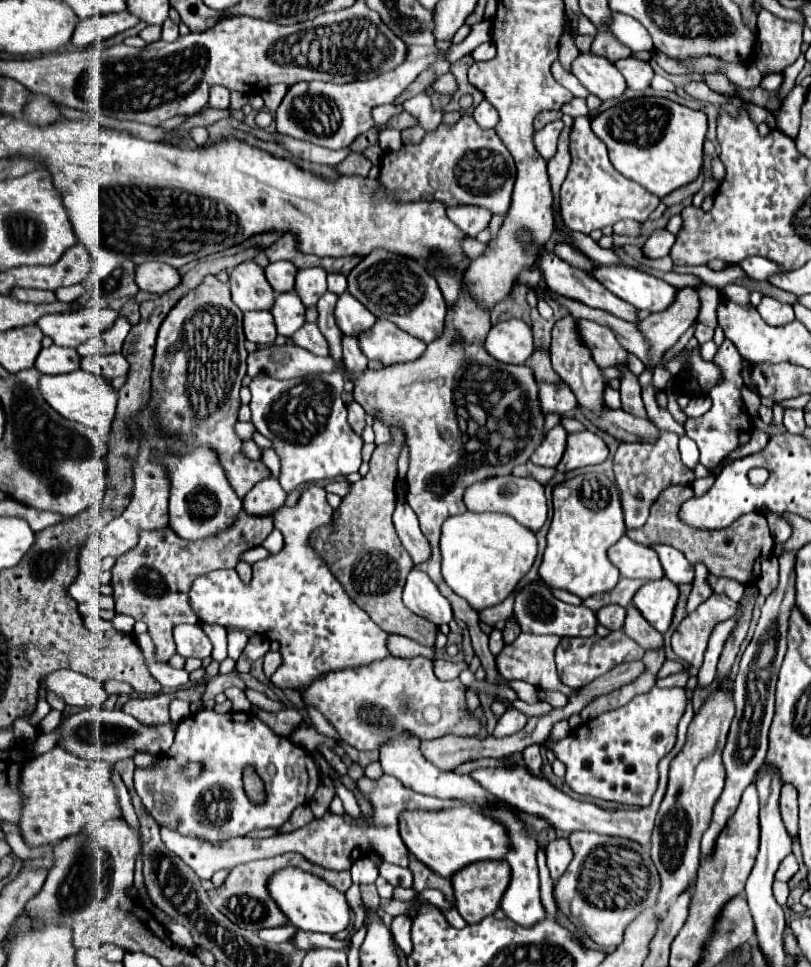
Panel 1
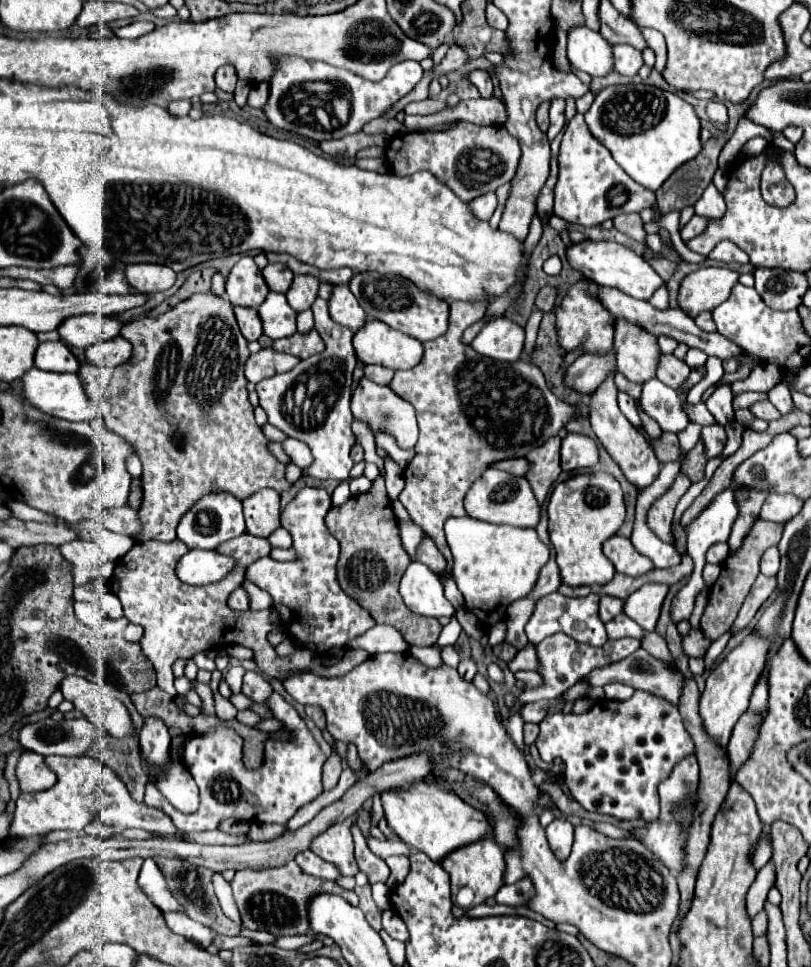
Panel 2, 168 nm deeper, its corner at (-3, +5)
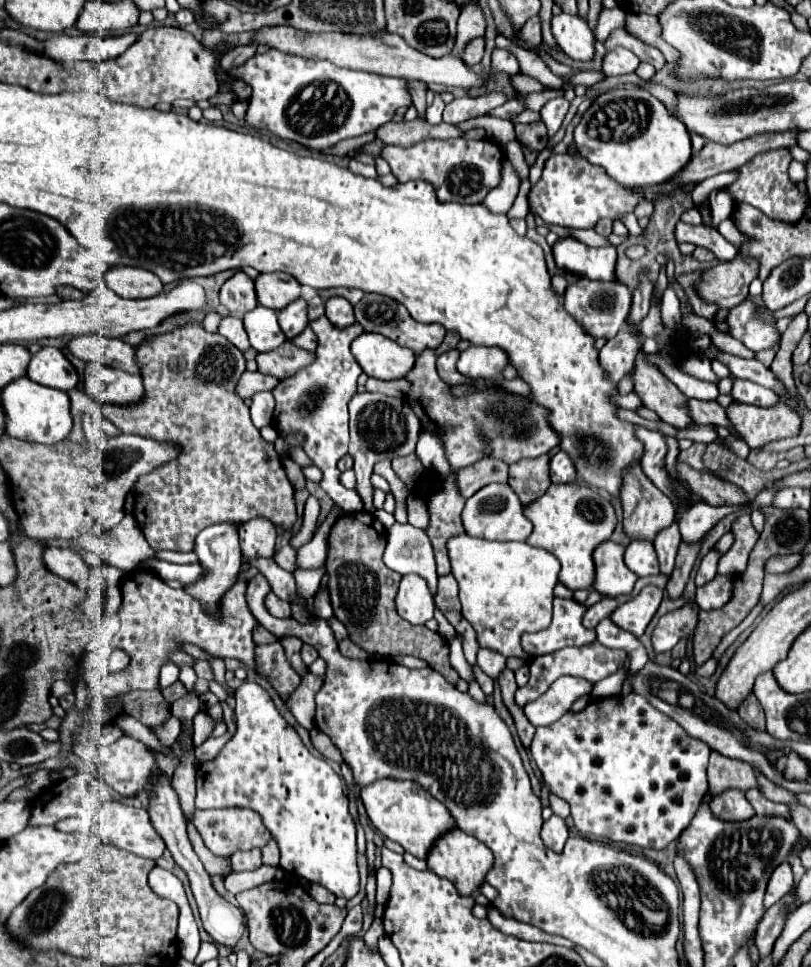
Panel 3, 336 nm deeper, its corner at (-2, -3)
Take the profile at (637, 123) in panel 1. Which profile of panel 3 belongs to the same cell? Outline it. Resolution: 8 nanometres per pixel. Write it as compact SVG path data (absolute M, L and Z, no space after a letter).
M618 87L598 95L574 129L574 147L586 161L602 167L624 187L660 185L692 157L690 135L684 123L672 119L664 103L642 87Z

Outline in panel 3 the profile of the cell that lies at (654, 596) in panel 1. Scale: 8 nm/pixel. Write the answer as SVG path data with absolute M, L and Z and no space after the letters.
M646 585L636 597L618 605L616 611L612 611L610 615L610 621L620 629L640 637L650 619L654 617L660 601L662 601L662 589L656 585Z

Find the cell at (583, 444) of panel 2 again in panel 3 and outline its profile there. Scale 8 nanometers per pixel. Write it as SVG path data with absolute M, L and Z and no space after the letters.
M558 451L550 459L550 481L552 483L572 483L576 479L574 465L564 451Z

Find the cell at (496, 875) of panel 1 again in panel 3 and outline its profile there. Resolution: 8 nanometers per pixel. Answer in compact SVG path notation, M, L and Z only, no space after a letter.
M456 829L456 831L448 831L448 835L442 835L436 841L436 847L432 847L432 851L428 851L426 863L428 863L430 871L452 881L454 887L462 895L472 895L482 885L486 873L490 871L490 867L494 863L494 857L492 857L492 851L482 841L478 841L476 837L468 837L464 831Z

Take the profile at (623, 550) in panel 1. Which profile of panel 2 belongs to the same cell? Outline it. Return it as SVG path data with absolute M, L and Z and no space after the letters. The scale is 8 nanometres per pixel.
M613 535L611 539L607 539L603 543L603 553L613 561L615 571L623 573L623 575L637 577L637 575L643 575L653 569L649 559L645 559L645 555L641 555L633 547L631 539L621 537L621 535Z

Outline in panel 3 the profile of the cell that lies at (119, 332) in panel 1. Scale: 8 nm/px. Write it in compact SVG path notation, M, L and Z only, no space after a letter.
M88 363L84 371L84 391L102 405L136 405L144 399L144 385L138 375Z

